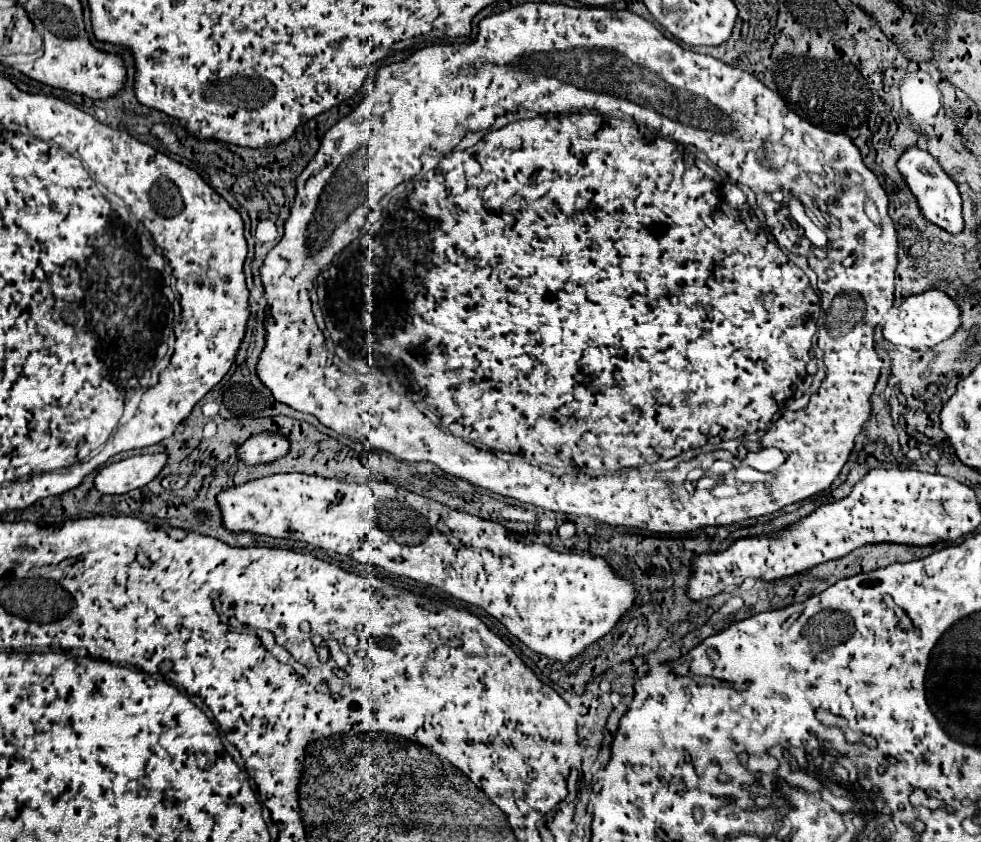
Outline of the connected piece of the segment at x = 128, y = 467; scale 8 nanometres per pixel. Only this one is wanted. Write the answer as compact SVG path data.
M152 453L134 455L124 461L110 463L96 475L96 489L108 495L122 495L132 489L144 487L162 471L166 461L166 453Z

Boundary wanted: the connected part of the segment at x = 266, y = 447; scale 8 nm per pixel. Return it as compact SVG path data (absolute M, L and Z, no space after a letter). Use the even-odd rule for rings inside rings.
M262 431L246 439L238 449L236 457L246 465L264 465L282 459L290 449L290 441L280 431Z

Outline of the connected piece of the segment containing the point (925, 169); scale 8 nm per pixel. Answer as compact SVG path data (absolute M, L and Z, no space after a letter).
M912 147L898 159L898 167L900 167L902 175L906 177L910 191L916 195L920 209L924 211L924 217L928 221L936 223L938 227L950 231L950 233L962 231L962 225L964 225L964 221L962 221L962 199L960 199L960 193L956 189L954 181L944 173L940 163L932 155L928 155L926 151Z

